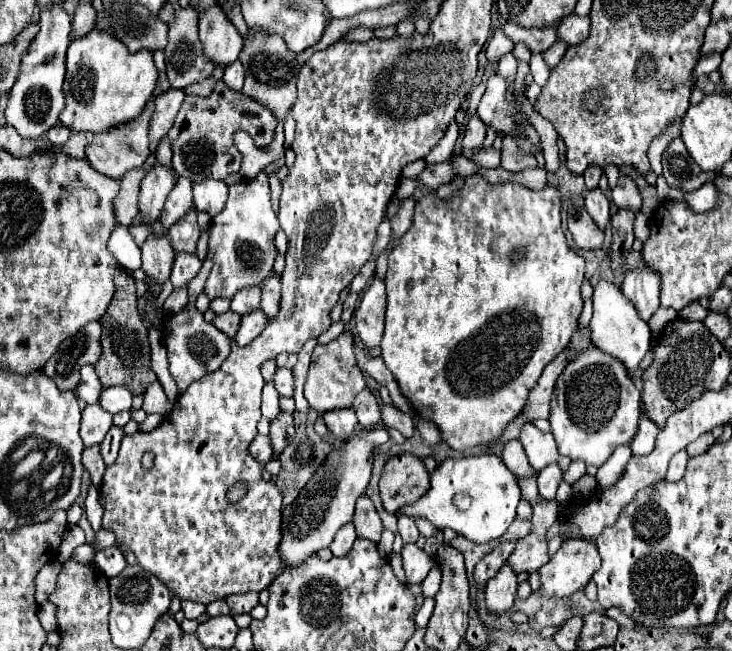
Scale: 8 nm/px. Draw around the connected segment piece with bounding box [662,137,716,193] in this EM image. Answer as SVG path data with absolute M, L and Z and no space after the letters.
M676 137L664 151L662 167L664 167L666 183L670 187L680 187L686 193L702 187L708 181L714 181L714 177L716 177L714 171L706 173L706 171L698 169L698 165L692 161L692 157L686 151L680 137Z

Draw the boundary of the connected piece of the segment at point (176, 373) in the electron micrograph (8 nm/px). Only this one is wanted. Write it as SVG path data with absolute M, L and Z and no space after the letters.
M204 259L204 267L200 269L198 277L194 277L188 283L188 305L182 311L178 311L178 313L168 315L164 319L164 323L162 323L164 345L166 345L168 361L170 361L170 375L174 377L180 393L186 391L186 387L190 383L202 379L208 373L214 373L224 363L224 359L230 353L230 339L222 331L218 331L212 323L206 323L204 315L196 309L196 297L204 289L204 283L206 283L206 277L210 273L210 267L212 265Z

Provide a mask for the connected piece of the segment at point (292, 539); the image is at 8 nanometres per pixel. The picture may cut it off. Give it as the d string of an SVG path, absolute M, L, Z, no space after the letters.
M376 427L372 431L362 431L360 435L354 435L348 441L334 443L334 451L326 459L326 463L314 473L310 483L296 497L296 501L292 501L282 511L282 539L278 545L278 555L282 557L284 569L298 567L306 561L306 557L330 547L338 529L352 521L354 503L360 495L364 495L370 481L372 449L386 441L388 431L384 427Z

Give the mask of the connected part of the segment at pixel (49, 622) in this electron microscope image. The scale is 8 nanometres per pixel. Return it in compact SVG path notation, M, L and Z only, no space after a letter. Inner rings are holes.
M46 601L46 605L42 605L38 609L38 619L40 619L44 631L54 631L56 629L56 607Z

